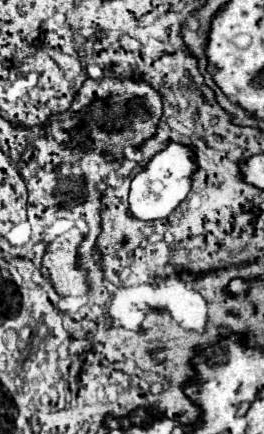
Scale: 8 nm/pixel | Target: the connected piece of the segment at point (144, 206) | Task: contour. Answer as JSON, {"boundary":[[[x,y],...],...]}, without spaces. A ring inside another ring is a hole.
{"boundary":[[[169,140],[167,146],[157,152],[143,170],[139,170],[131,180],[129,190],[129,210],[135,218],[147,220],[161,220],[167,218],[189,194],[191,190],[191,176],[197,172],[197,154],[195,146],[185,146],[179,142]]]}

